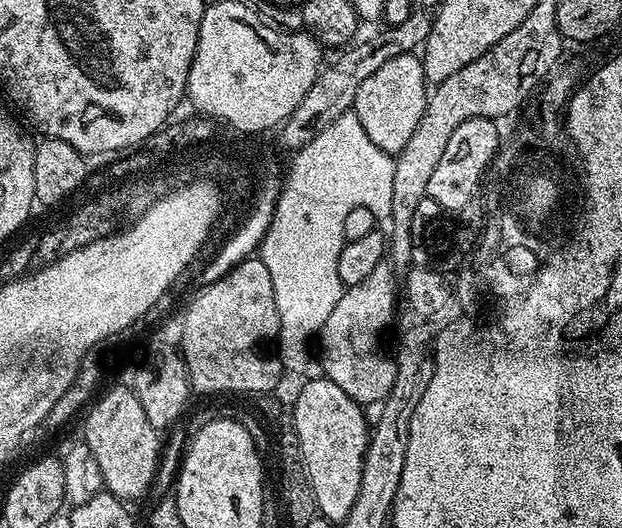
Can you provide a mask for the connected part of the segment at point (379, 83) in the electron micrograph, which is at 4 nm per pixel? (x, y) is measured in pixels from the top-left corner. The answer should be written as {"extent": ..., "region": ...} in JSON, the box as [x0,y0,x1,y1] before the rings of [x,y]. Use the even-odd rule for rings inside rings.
{"extent":[353,53,429,154],"region":[[[405,53],[389,59],[375,74],[361,82],[353,111],[361,126],[365,126],[365,134],[369,134],[373,146],[397,154],[407,145],[409,138],[413,138],[413,132],[425,114],[428,95],[429,85],[423,77],[422,59]]]}

